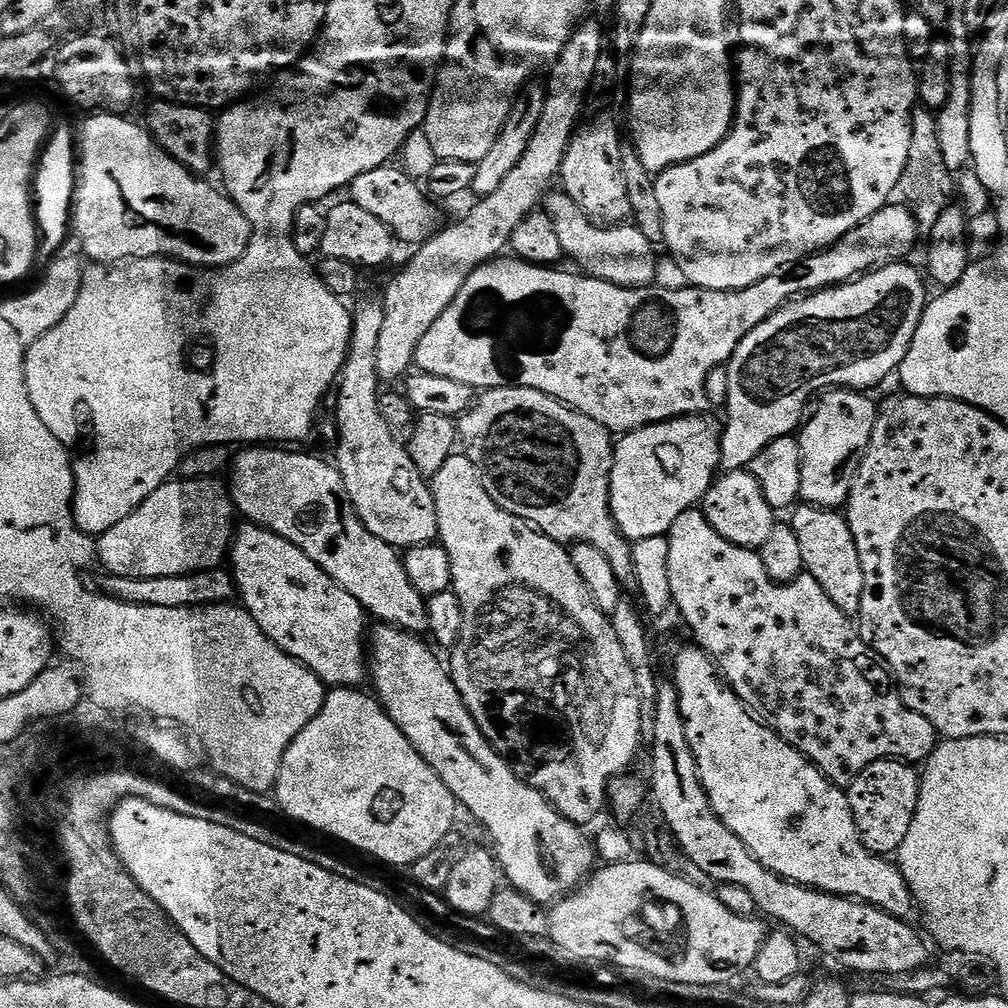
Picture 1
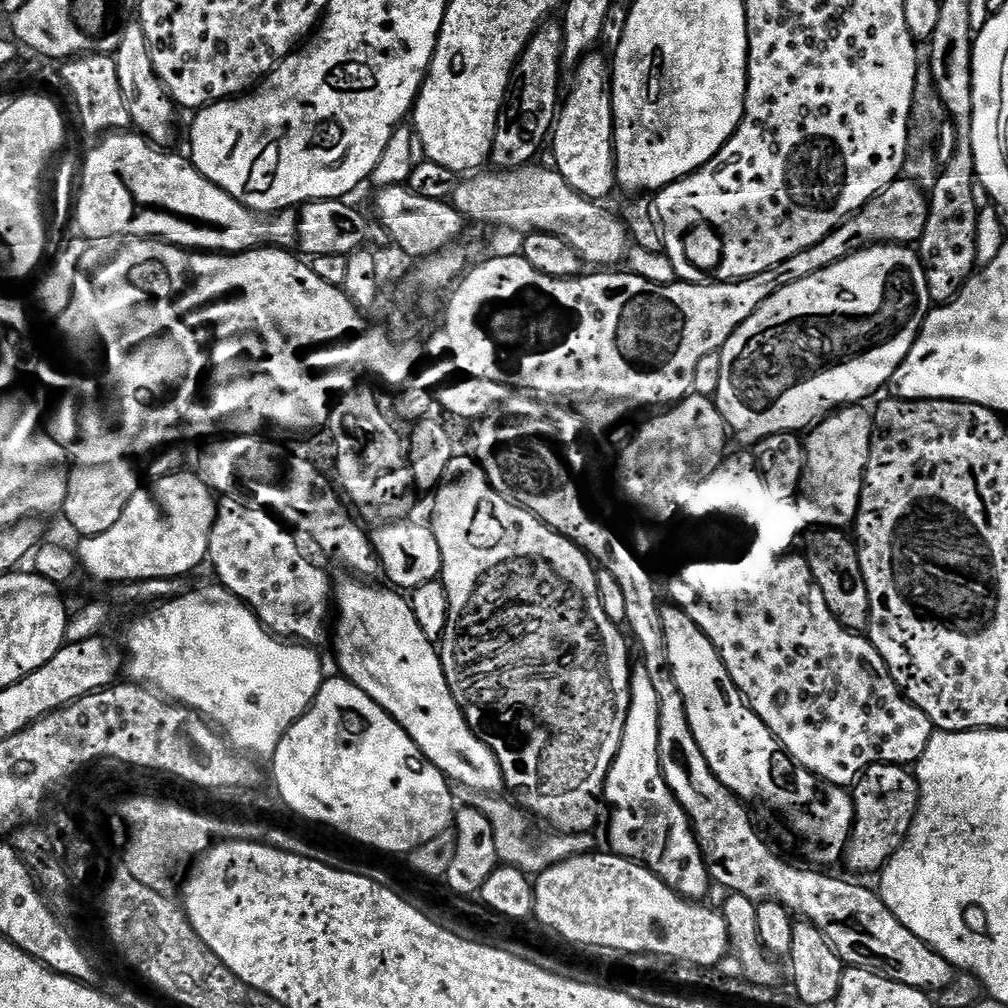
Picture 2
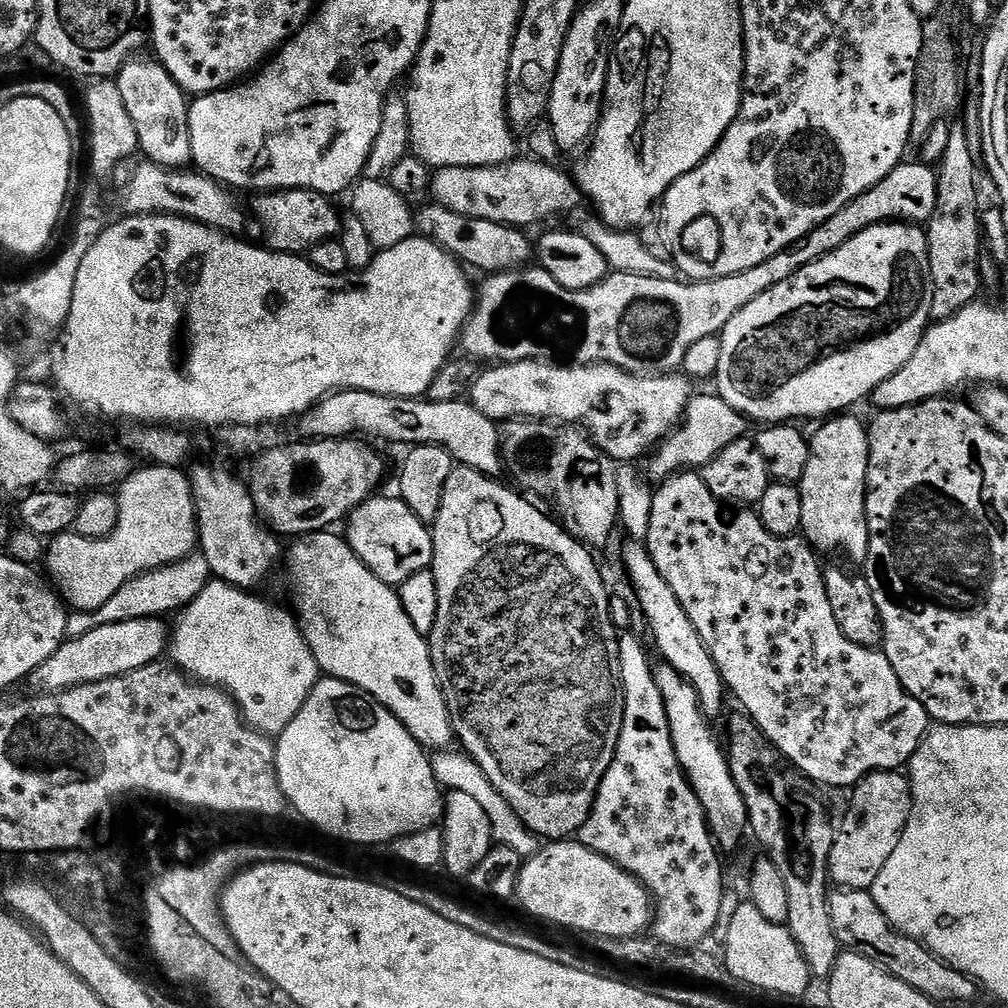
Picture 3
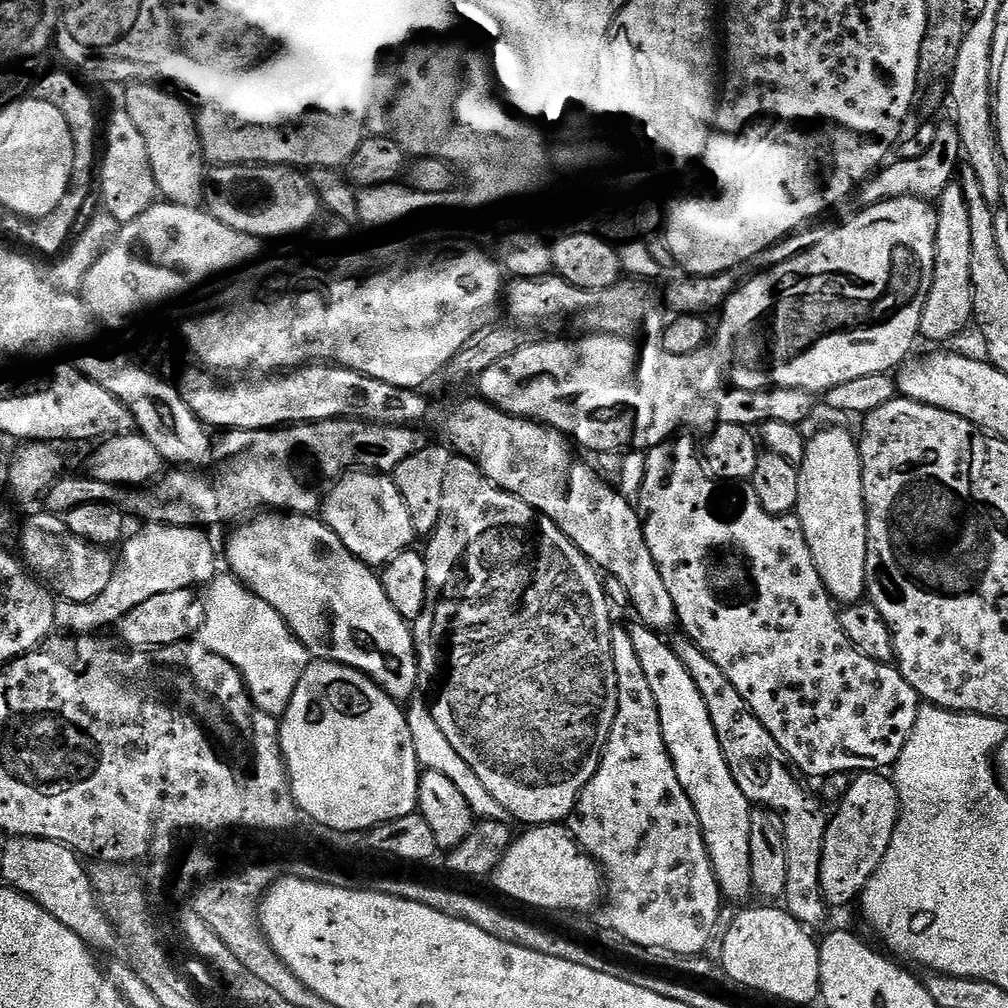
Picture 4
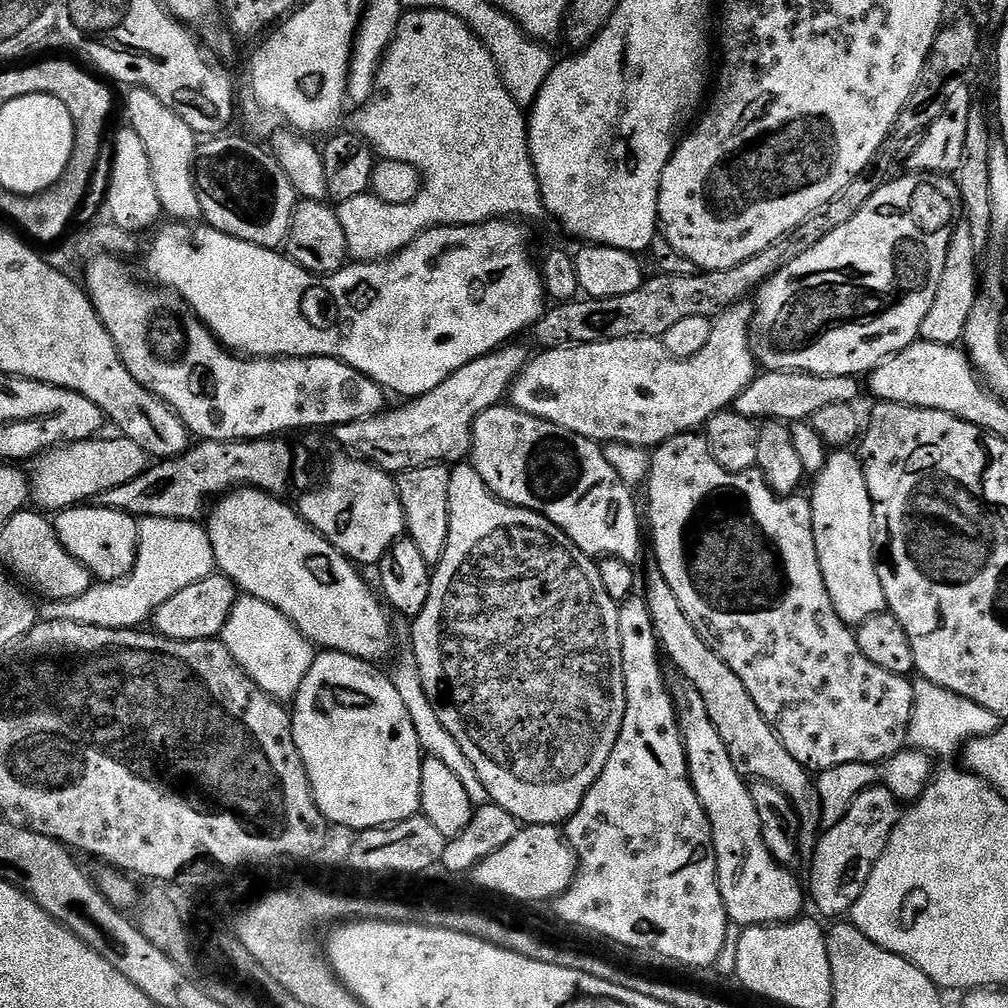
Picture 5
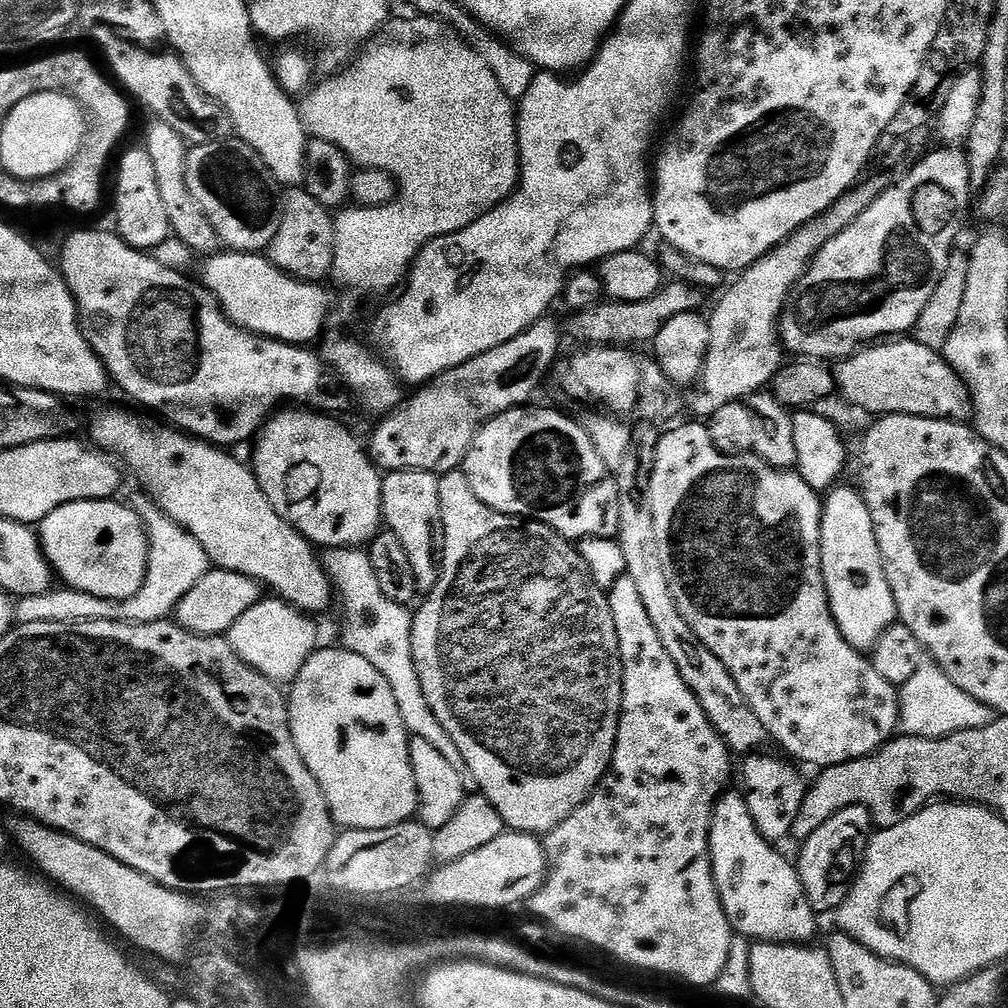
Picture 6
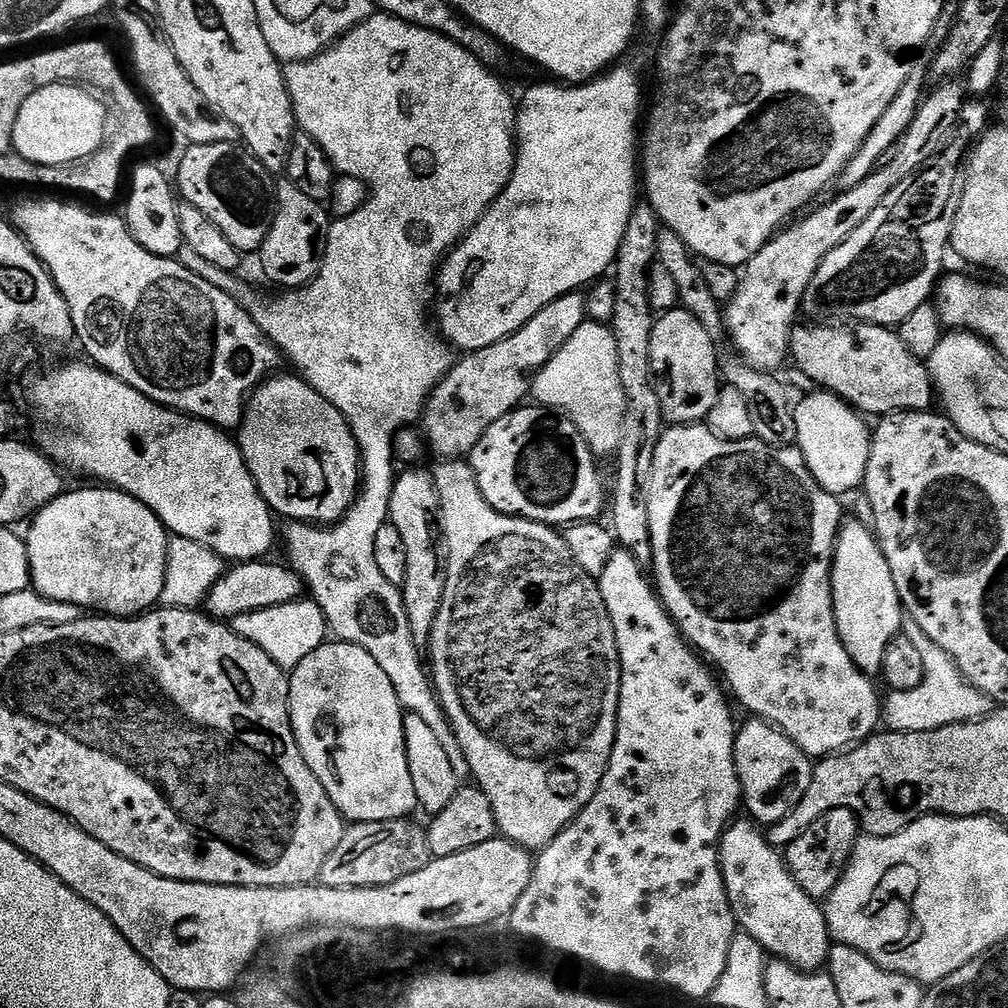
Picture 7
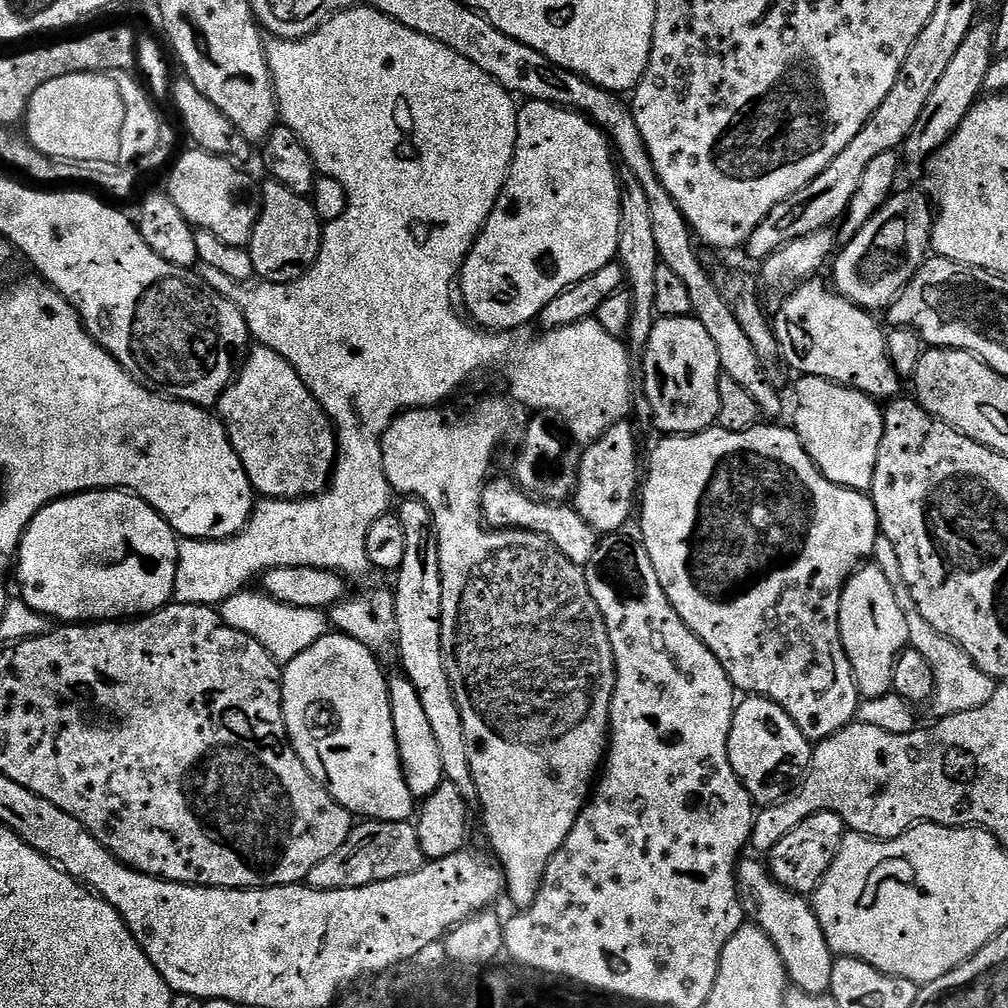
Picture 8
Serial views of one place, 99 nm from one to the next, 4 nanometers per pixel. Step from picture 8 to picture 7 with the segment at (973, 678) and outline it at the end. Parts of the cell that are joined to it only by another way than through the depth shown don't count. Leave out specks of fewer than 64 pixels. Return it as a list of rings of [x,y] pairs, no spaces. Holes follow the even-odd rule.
[[[911,618],[905,619],[902,635],[910,638],[914,646],[922,653],[922,682],[914,686],[914,690],[905,692],[889,691],[882,700],[882,720],[892,730],[927,730],[929,728],[941,728],[947,724],[965,724],[971,720],[981,720],[994,710],[994,701],[982,690],[978,690],[958,670],[954,658],[942,650],[926,634],[922,634],[922,626]]]

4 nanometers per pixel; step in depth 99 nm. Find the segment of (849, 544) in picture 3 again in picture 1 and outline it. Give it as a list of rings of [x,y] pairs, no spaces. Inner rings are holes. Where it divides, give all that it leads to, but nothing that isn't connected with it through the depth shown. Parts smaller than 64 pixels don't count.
[[[829,390],[815,401],[816,409],[814,404],[798,432],[802,462],[800,500],[803,503],[837,510],[847,505],[860,460],[872,437],[878,411],[877,401],[868,396],[871,395],[860,390]]]

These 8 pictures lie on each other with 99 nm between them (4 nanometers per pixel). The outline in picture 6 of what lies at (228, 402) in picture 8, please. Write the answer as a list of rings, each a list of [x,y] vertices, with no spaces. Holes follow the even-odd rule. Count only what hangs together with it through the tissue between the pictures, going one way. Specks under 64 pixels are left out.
[[[300,406],[289,409],[289,412],[277,411],[265,420],[255,437],[256,449],[250,459],[252,473],[266,498],[270,498],[270,506],[274,506],[280,517],[313,546],[327,550],[371,545],[376,533],[381,531],[384,518],[381,469],[372,463],[362,440],[346,425],[339,424],[335,415],[305,410]]]

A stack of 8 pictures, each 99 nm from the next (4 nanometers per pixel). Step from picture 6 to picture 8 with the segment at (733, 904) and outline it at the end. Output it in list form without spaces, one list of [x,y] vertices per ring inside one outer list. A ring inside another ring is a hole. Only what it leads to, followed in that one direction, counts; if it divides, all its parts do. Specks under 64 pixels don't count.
[[[748,858],[741,859],[736,865],[736,890],[740,893],[745,917],[774,942],[791,987],[815,996],[831,993],[834,953],[826,942],[826,934],[822,934],[822,926],[811,903],[801,893],[791,892],[780,885],[761,861],[759,864]]]

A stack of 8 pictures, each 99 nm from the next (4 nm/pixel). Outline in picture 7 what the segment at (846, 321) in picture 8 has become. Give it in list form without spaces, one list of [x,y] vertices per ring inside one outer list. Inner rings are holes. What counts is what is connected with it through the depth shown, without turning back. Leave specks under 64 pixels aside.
[[[800,322],[793,327],[788,351],[791,363],[796,363],[800,367],[801,374],[809,376],[816,383],[813,385],[835,392],[847,404],[851,404],[857,412],[867,414],[869,417],[883,418],[891,416],[893,412],[927,412],[933,407],[934,389],[932,380],[928,377],[925,361],[910,354],[902,338],[891,327],[863,322],[855,326],[845,326],[843,323],[840,323],[841,325],[820,324],[824,322],[804,323],[808,324]]]

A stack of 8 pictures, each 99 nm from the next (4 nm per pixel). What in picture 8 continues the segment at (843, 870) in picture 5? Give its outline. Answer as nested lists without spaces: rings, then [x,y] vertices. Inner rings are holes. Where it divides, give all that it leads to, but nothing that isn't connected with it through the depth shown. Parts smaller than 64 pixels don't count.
[[[816,810],[813,816],[800,820],[789,832],[775,837],[774,843],[767,849],[768,873],[786,890],[801,894],[815,893],[816,885],[826,874],[832,864],[832,859],[838,854],[840,844],[846,835],[844,820],[836,812]]]

